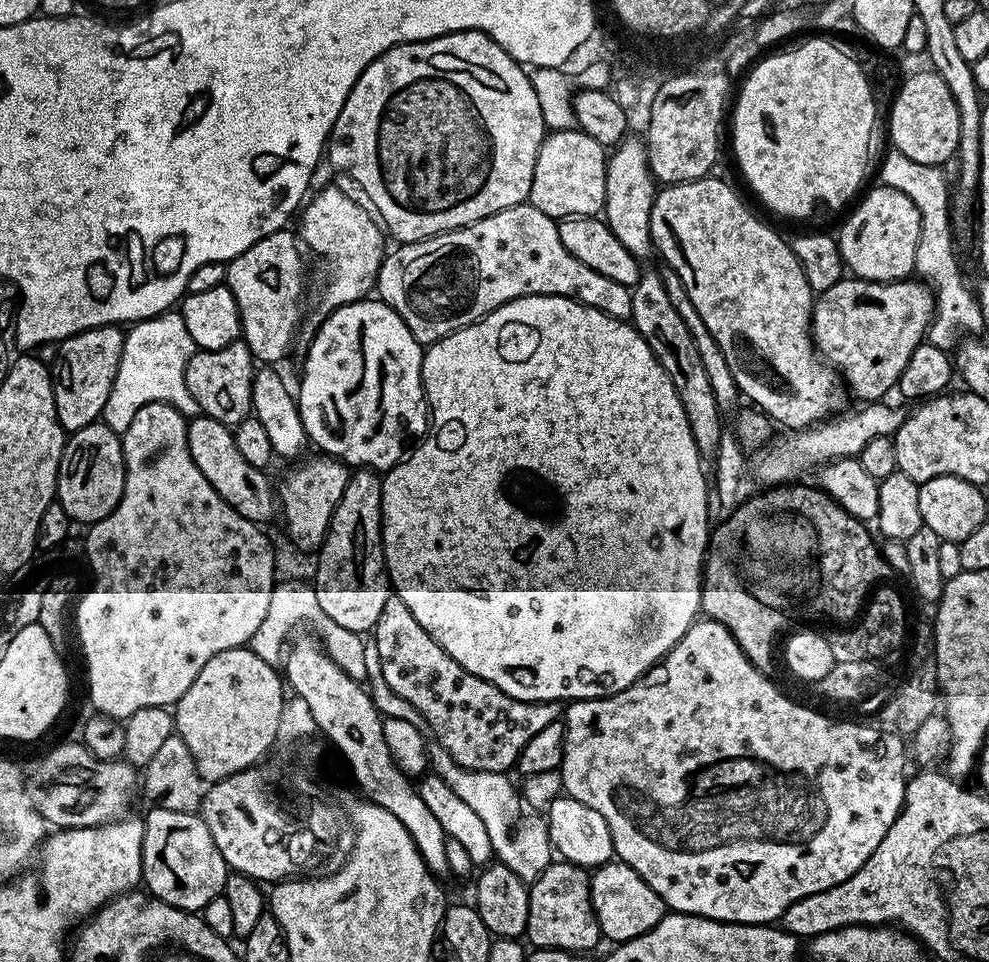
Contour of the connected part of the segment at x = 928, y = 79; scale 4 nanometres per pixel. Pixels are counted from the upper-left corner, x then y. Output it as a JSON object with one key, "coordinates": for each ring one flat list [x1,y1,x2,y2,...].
{"coordinates":[[931,70,916,72,904,80,904,85,896,92,896,101,892,104,892,117,888,128,892,131,890,144,893,149,914,162,944,166,956,155,958,146,958,102,950,94,950,86]]}

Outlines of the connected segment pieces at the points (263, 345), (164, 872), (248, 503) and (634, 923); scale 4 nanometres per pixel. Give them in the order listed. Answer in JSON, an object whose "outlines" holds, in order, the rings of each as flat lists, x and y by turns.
{"outlines":[[[274,230,268,236,261,236,248,246,246,250,235,253,232,259,226,264,226,283,230,294,234,294,234,302,238,302,238,318,240,319,240,334,244,345,252,351,253,357,261,365,276,366,288,356,288,351,292,348,292,343,296,340,296,331,300,328,300,303,304,300,304,260,300,257,302,253,301,245,298,243,297,237,288,233,288,230]],[[157,806,146,816,142,884,157,900,184,912,199,913,211,900,221,899,229,875,228,863,218,854,203,815]],[[197,414,188,420,188,449,190,458,194,458,194,466,202,470,202,478,214,486,214,490,242,518,251,520,257,526,264,526,267,520,277,519,278,492,270,488,268,472,262,468,252,468,232,437,233,429,229,425,218,422,214,418]],[[609,862,601,864,590,876,592,882,592,909,605,941,623,942,652,932,666,915,664,900,628,864]]]}

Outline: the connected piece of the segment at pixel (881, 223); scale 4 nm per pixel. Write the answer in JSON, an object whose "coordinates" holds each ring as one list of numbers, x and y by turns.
{"coordinates":[[875,187,863,193,864,201,849,214,848,221,838,231,845,269,861,280,894,282,909,279,916,270,920,241,918,206,914,206,914,202,898,190]]}

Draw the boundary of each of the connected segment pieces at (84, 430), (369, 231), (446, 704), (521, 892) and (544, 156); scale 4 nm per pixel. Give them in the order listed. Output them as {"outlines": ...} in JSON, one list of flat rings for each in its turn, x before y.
{"outlines":[[[102,422,87,424,64,441,56,479,56,500,74,522,91,526,118,506,124,489,124,445,121,433]],[[324,188,314,196,299,213,298,240,307,251,309,248,314,255,321,256,328,267,328,277,320,288,321,313,327,314,343,304,365,299,375,289,376,275,380,273,386,255,386,236,381,225,380,228,376,225,377,217,363,203,355,204,342,189]],[[395,594,389,595,386,606,382,606,382,618,378,618,376,623,374,639,378,642,382,674,386,674,390,690,394,690,398,698,406,698,406,702,426,718,428,732,440,739,437,740,439,745,447,749,463,768,502,773,512,770,508,768,515,769,526,744,546,726,561,719,562,708,557,701,515,700,510,694,498,690,498,686,470,674,470,670,454,662,454,658,450,658,450,654,430,638,428,631,418,626,418,618,410,614,410,606]],[[428,774,419,781,418,787,426,806,434,813,434,818,442,822,442,830,445,836,452,836,461,846,466,849,470,862,474,866,492,863,476,880,476,900,474,907,486,922,486,930,493,937,501,940,515,940,523,937,528,931,528,915,530,914,530,898,528,897,529,885,522,878,514,874,506,865,493,862,492,847,490,846,490,834,486,831,486,825,482,818,474,814,470,802,466,801,447,783,445,778,439,774]],[[572,128,549,131,538,150,528,200,542,214,553,218,596,216,604,210,607,173,606,149,594,142,590,134]]]}

